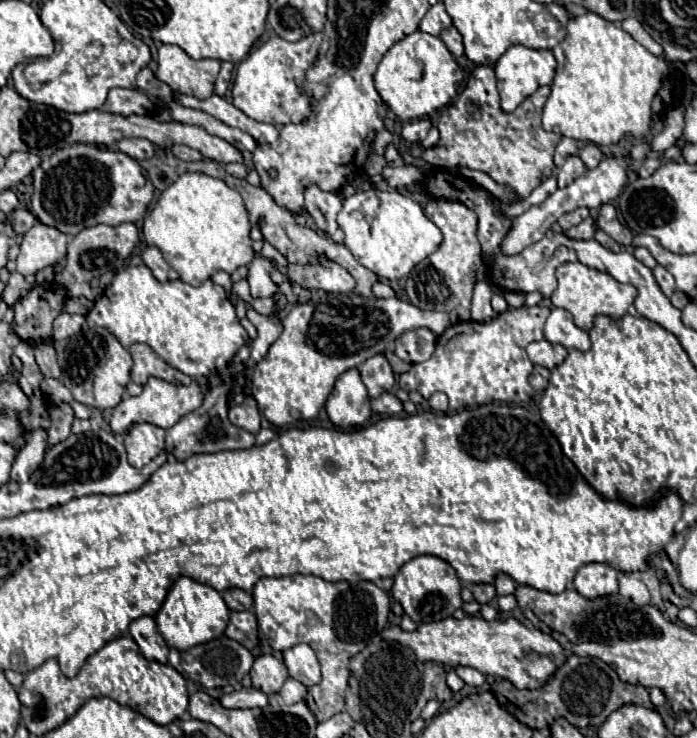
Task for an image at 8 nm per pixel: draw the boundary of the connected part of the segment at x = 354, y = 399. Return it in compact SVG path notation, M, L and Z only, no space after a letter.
M357 369L345 371L327 399L327 415L337 427L359 427L371 415L369 395Z

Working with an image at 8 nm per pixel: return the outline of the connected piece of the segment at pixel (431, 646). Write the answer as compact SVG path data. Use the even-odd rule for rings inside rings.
M449 617L439 623L423 623L417 631L407 633L401 627L383 631L383 637L409 645L419 661L435 661L443 665L465 665L485 675L499 675L511 681L517 689L539 689L551 681L555 671L563 665L565 649L549 633L541 629L529 629L515 617L485 621L481 617L465 617L461 621Z

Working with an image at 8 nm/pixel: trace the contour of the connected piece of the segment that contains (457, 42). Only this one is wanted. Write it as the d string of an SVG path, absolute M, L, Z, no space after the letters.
M451 25L451 27L447 27L447 29L443 29L443 33L439 35L441 39L443 39L443 43L447 45L447 49L453 53L453 57L455 59L459 59L461 55L463 55L463 43L461 43L461 35L459 35L459 31Z

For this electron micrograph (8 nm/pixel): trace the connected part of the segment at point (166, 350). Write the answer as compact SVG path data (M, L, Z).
M143 263L119 271L87 319L89 325L109 329L123 347L133 343L149 345L165 363L193 379L225 373L231 357L245 345L247 335L237 319L235 305L221 285L211 279L199 287L187 285L181 279L159 283Z

